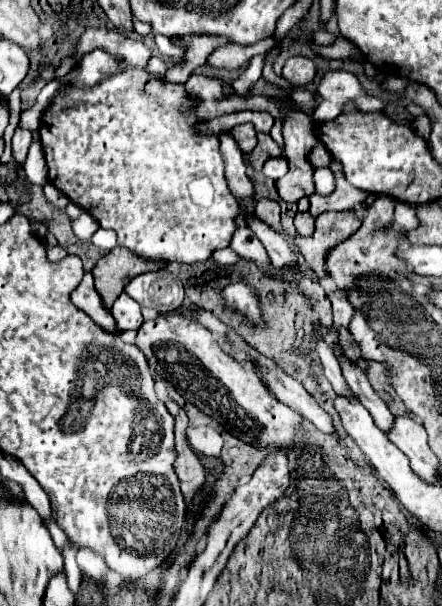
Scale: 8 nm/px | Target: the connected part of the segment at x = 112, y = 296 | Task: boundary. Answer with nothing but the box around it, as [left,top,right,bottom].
[92,246,166,308]

